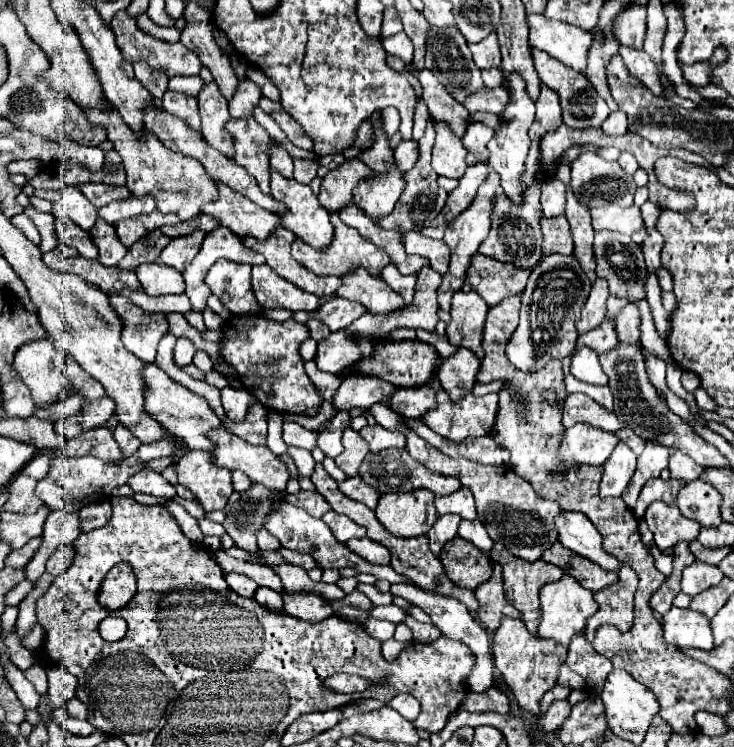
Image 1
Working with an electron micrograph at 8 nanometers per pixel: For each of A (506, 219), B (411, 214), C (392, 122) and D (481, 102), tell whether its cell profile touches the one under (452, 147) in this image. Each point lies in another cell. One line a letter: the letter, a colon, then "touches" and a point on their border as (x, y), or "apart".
A: apart
B: touches (430, 161)
C: apart
D: apart

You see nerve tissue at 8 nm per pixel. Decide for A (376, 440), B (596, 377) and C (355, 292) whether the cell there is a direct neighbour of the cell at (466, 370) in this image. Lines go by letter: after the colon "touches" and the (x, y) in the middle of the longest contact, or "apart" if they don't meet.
A: apart
B: apart
C: apart

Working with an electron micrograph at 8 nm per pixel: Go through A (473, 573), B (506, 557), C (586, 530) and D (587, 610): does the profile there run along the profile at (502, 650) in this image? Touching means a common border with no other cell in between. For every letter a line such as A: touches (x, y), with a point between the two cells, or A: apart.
A: apart
B: touches (527, 627)
C: apart
D: touches (551, 639)

